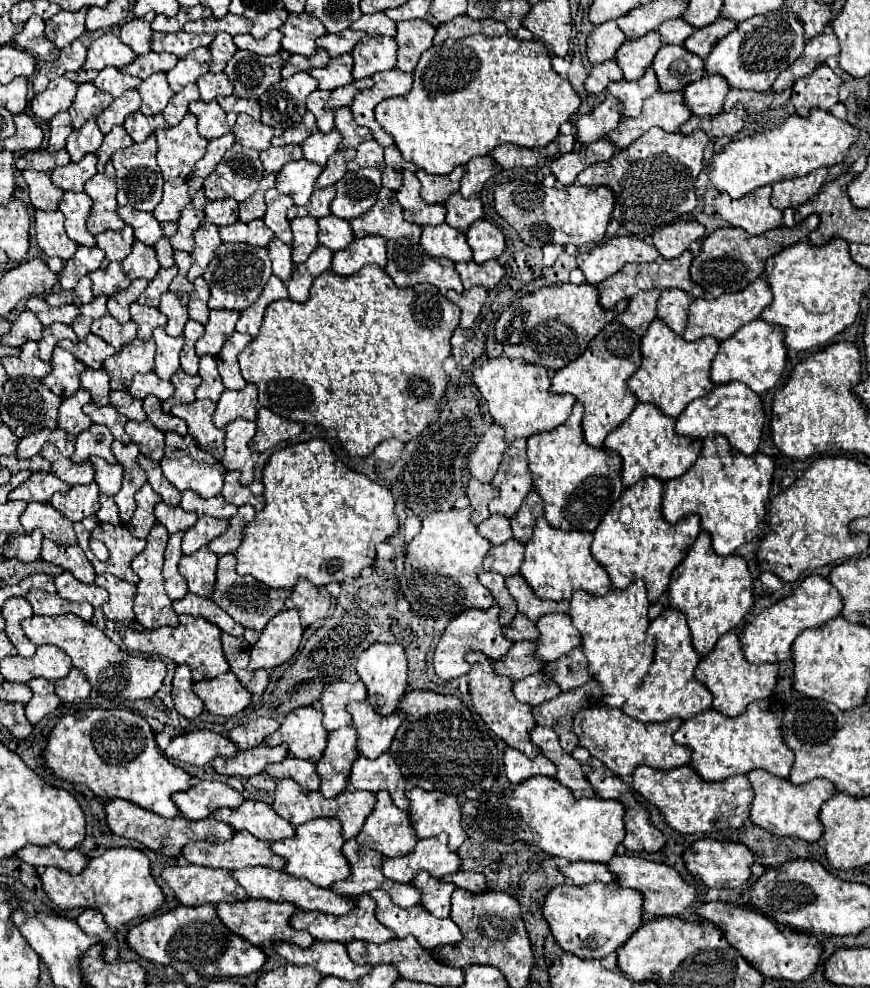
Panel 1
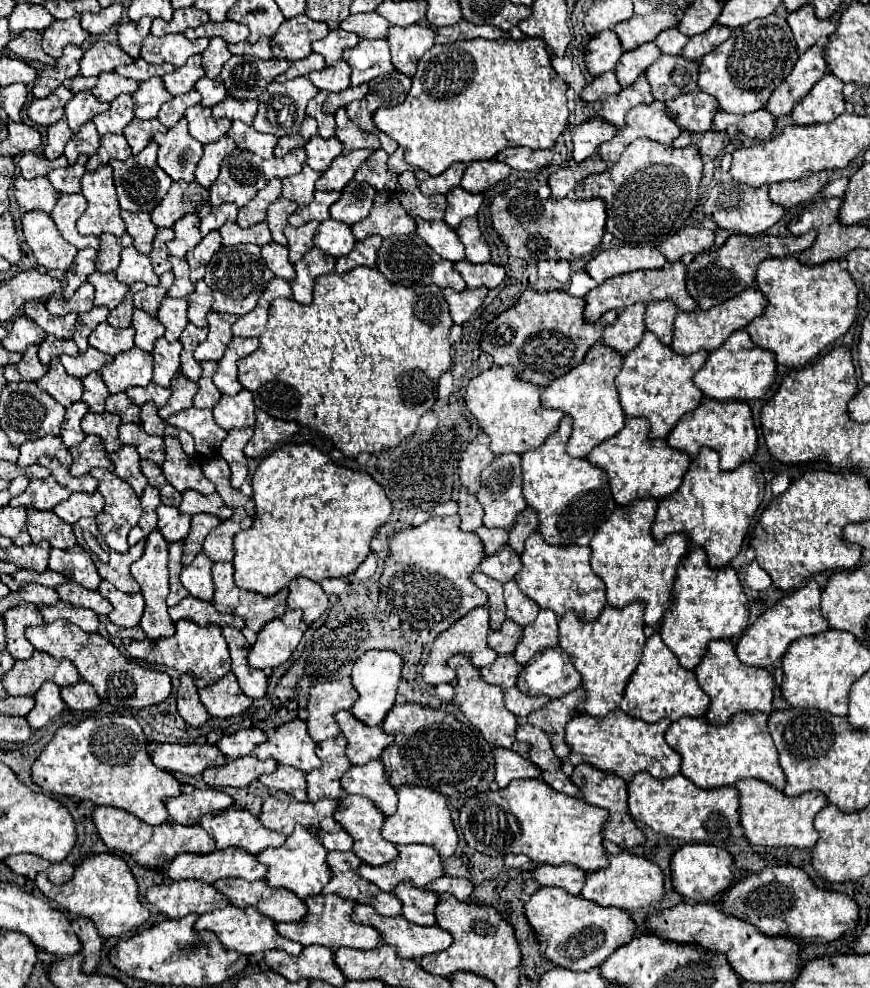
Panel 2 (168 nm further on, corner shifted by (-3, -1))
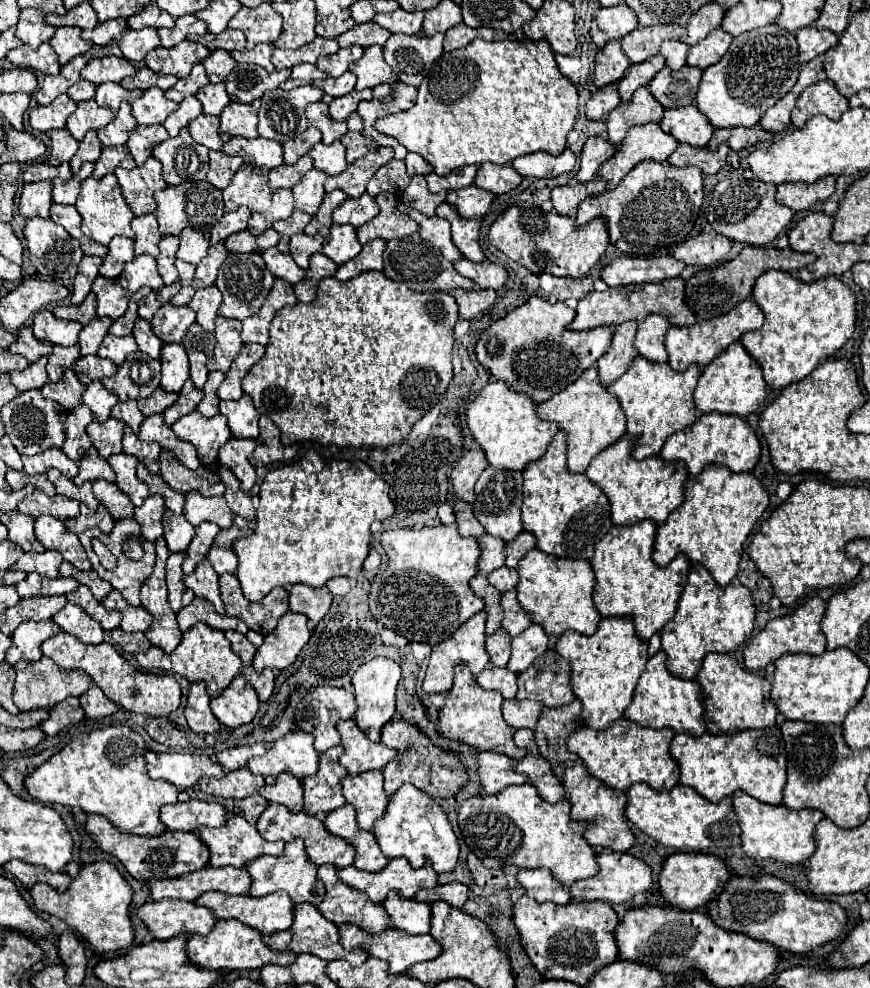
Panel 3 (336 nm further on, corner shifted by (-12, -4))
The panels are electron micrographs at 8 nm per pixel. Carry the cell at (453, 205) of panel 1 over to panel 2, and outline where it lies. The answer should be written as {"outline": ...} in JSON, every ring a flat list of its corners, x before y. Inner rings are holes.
{"outline":[[455,187,447,193,447,211,445,211,445,223,451,229,457,229,459,223,467,217,477,217,477,211,483,203,483,195,473,195,461,187]]}

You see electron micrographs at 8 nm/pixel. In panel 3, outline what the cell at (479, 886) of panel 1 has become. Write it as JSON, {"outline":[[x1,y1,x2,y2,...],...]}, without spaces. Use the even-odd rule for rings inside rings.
{"outline":[[450,882,450,884,444,884,444,886,436,886,432,890,418,890,418,894,414,894,416,902,432,904,432,902,444,900,454,908,462,908,466,898,468,898,468,888,460,882]]}

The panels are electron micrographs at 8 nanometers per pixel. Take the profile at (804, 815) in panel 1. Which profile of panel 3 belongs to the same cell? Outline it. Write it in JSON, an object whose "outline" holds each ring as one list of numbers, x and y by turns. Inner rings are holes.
{"outline":[[734,792,732,796,734,812,738,816,740,824,740,838,742,838,742,850,752,860,774,860,782,864,798,864,804,862,810,856,810,850,814,850,814,828,822,820,822,812,816,810,802,810,792,812,786,810,786,806,770,806,764,804,746,792]]}

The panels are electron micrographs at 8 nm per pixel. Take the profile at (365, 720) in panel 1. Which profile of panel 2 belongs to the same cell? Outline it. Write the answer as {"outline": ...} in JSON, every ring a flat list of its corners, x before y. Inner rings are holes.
{"outline":[[339,711,335,715,341,733,347,739,347,757,353,765,365,765,371,759,379,759,383,749,393,743,393,735,381,727,369,727,353,717,351,711]]}

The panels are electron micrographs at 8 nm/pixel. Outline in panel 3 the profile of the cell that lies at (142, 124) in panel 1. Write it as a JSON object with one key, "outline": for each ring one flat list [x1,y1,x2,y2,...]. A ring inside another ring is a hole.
{"outline":[[152,124,152,126,136,126,126,142,130,156,134,158,136,166,142,166,150,156,156,144,164,142,168,138,166,130,162,124]]}

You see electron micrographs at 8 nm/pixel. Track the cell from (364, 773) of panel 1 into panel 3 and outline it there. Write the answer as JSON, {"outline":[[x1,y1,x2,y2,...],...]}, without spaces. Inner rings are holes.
{"outline":[[370,770,360,776,346,776,342,780,342,794,346,802,354,806,360,830,370,830,370,826,386,810,388,796,382,788,380,770]]}

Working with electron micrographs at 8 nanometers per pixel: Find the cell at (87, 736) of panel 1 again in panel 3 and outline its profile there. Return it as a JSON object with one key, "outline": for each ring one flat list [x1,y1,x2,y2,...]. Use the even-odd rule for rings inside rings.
{"outline":[[108,726,102,730,94,730,90,734,78,734,74,740,64,746,58,754,54,754,50,760,46,760,42,766,38,766,32,774,24,778,24,788,28,794,44,804,62,804,62,806,80,806,86,814,100,814,108,818,118,830,126,834,138,834,138,836,158,836,166,830,160,822,160,808,164,804,178,802,178,788,170,786,162,780,152,780,146,774,146,746,144,740,126,726]]}

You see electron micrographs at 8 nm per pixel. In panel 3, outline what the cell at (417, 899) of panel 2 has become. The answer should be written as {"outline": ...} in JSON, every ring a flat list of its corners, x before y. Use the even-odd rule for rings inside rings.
{"outline":[[386,894,382,906,390,916,390,928,404,930,408,934,426,934,430,930,428,904,418,904,412,898,398,898,398,894]]}

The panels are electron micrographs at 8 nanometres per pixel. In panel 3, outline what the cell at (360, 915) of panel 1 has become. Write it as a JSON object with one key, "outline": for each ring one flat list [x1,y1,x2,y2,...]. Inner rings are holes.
{"outline":[[298,904,294,906,294,922,290,926,290,930,284,930,284,932,274,932,266,938,266,944,276,950,276,952,294,952,294,954,312,954,312,956,318,956,326,962,330,960,346,960,350,966,360,966,364,964,368,958,366,954,362,954,362,950,342,950,340,942,338,942,338,930,332,922,326,922,326,918,322,918,318,914,318,908,316,906,310,906,310,904]]}

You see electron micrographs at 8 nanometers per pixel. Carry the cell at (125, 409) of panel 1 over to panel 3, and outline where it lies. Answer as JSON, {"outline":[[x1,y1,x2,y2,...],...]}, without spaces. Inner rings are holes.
{"outline":[[130,400,130,402,118,402,118,404,112,408,112,416,118,418,118,420,122,420,122,422,124,422,126,426,130,426,136,434,138,434,138,430,140,430,142,420,144,420,144,416,142,416,142,412,138,410,138,406,136,406,134,400]]}

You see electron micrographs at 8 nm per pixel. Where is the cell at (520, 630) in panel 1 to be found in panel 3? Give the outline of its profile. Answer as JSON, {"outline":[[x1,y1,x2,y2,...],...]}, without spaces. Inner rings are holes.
{"outline":[[500,628,492,636,486,638,486,652,490,654,490,666,504,668,510,658,510,640,506,638,506,632]]}

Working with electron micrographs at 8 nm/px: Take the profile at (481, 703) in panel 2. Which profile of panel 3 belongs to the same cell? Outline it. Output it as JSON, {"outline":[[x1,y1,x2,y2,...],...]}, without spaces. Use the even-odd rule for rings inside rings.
{"outline":[[462,664,454,666,454,686,446,696,444,706,440,708,440,718,438,718,438,734,448,738,448,740,458,740,464,742,476,750,492,750,498,754,506,754,514,760,522,758,522,750,518,750,518,746,514,746,512,740,512,730,510,726,506,726,500,706,502,706,504,698,500,694,482,690,476,682,474,676,470,674,470,670]]}

